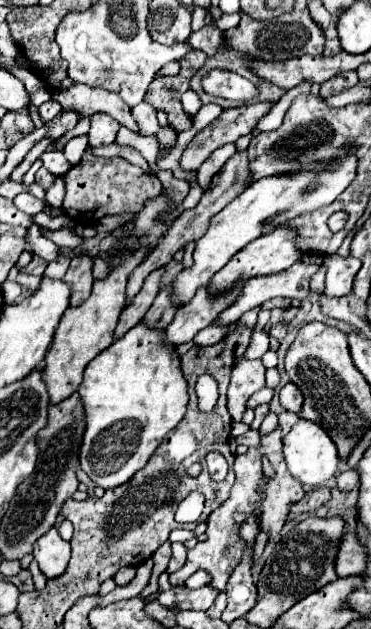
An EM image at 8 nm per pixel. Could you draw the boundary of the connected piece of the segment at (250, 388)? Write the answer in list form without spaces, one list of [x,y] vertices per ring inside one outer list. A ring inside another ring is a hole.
[[[240,358],[232,368],[232,382],[228,386],[228,412],[238,422],[246,410],[246,400],[266,386],[262,360]]]

